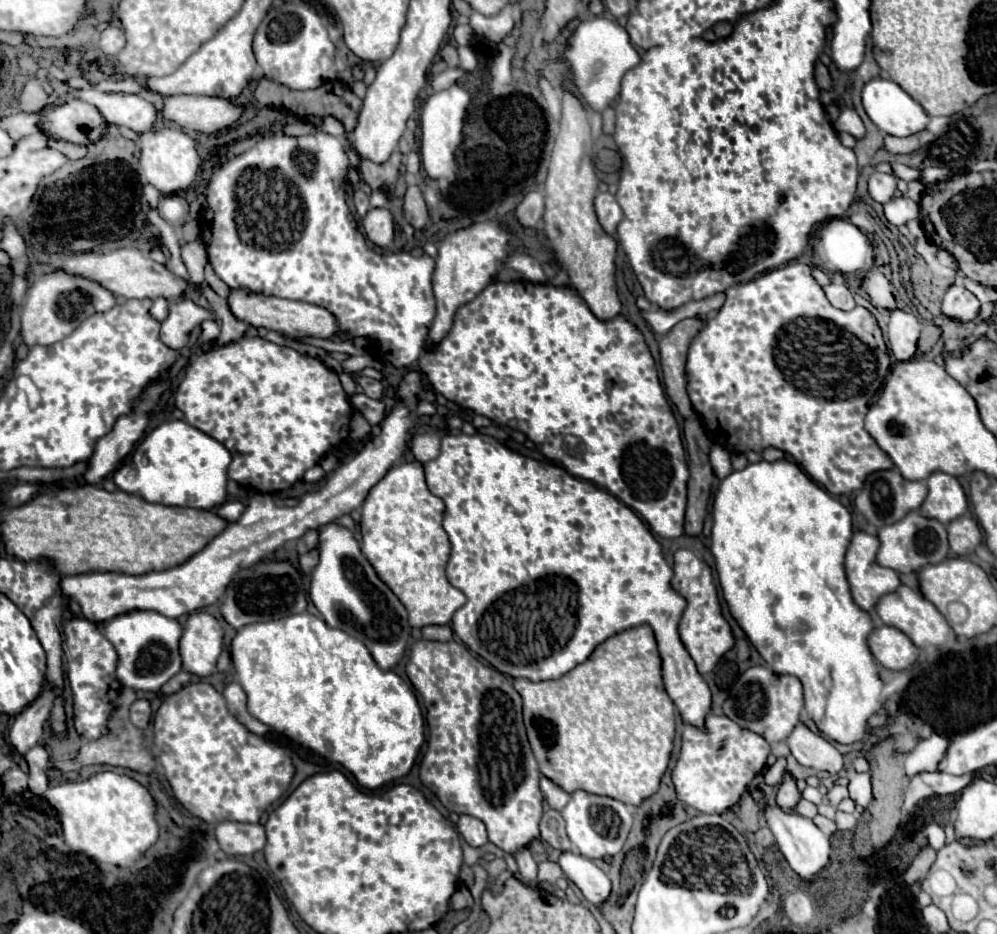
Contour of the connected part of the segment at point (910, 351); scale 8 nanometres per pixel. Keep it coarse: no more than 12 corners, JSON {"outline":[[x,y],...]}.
{"outline":[[895,309],[889,343],[899,361],[917,351],[919,319]]}

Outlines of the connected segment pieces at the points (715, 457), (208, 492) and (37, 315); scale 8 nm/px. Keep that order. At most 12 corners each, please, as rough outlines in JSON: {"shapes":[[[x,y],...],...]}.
{"shapes":[[[711,449],[709,463],[719,481],[733,471],[729,451]],[[167,421],[115,471],[149,503],[213,509],[231,453]],[[67,271],[39,275],[21,311],[25,345],[51,345],[115,295]]]}

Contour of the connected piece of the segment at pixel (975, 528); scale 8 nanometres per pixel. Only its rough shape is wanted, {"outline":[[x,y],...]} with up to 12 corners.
{"outline":[[969,515],[947,525],[951,551],[971,555],[981,543]]}

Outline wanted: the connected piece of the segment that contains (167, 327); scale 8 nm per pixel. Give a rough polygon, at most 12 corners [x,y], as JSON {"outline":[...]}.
{"outline":[[191,299],[171,303],[161,341],[179,351],[211,313]]}

